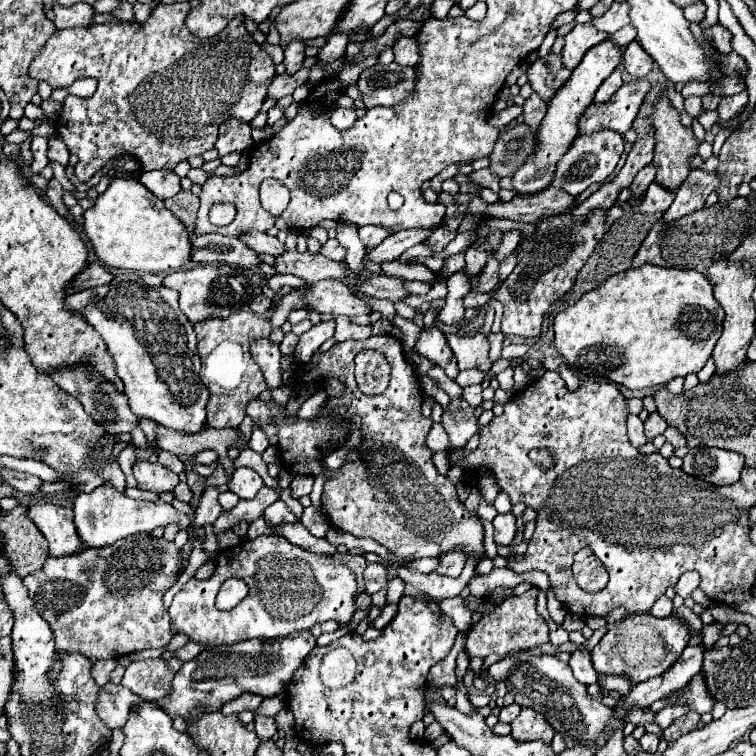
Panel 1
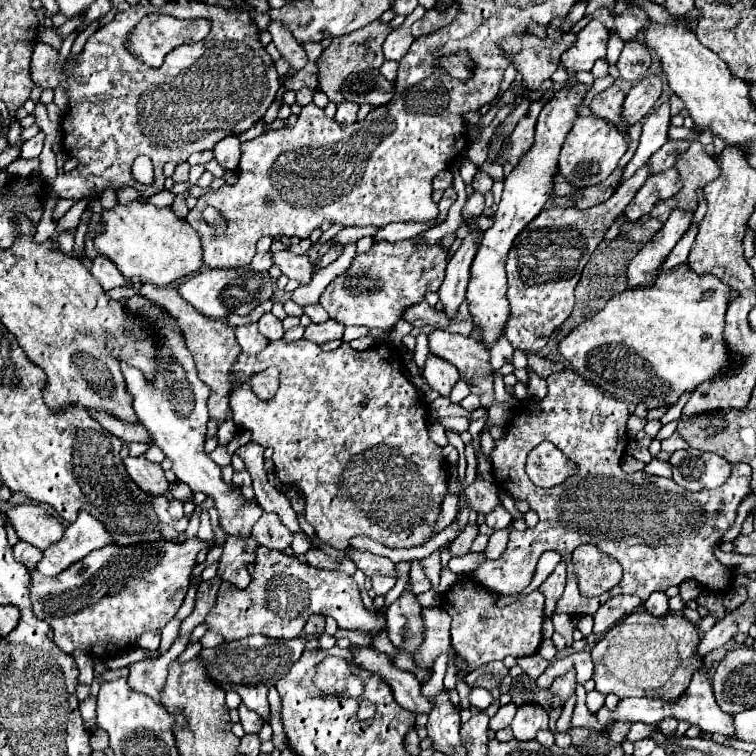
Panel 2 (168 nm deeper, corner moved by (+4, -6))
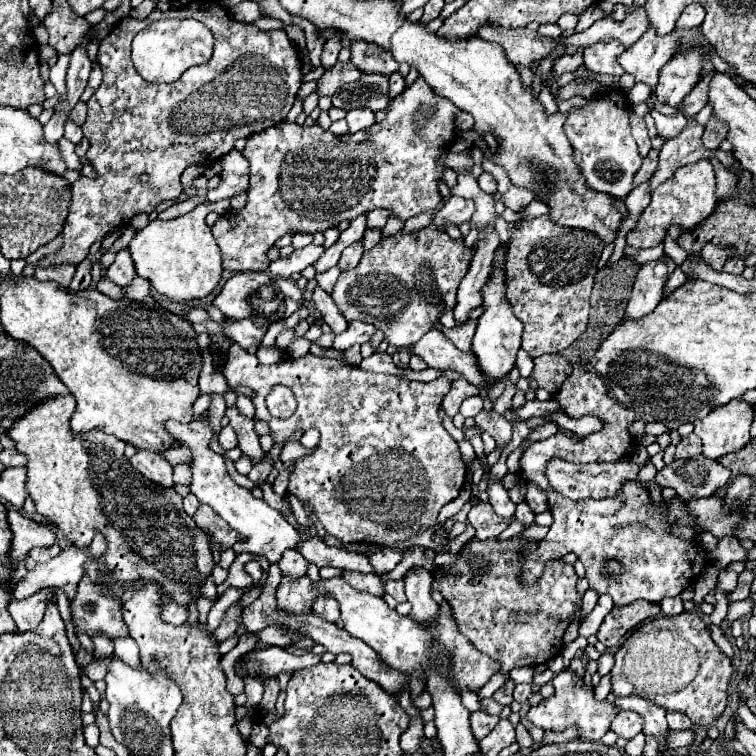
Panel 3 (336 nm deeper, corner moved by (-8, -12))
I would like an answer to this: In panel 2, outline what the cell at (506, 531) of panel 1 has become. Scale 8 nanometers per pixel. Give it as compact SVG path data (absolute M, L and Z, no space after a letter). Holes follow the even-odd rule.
M498 504L490 514L486 514L486 524L492 526L494 530L508 528L510 522L512 522L512 514L510 514L502 504Z

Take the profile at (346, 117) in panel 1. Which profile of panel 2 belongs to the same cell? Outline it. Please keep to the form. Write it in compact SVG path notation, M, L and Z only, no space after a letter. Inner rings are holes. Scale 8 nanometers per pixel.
M344 100L344 102L338 104L338 110L336 110L334 120L338 124L352 124L352 122L356 122L356 114L358 114L358 104Z

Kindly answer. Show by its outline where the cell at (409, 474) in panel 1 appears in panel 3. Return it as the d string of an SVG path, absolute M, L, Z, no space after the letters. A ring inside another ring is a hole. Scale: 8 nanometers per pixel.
M238 344L230 346L228 362L222 374L230 386L246 386L254 392L252 402L256 406L256 418L268 422L270 436L276 440L276 444L290 440L290 436L298 430L320 430L320 442L314 452L294 462L288 492L298 496L298 500L308 500L326 532L336 536L344 546L366 542L394 548L396 544L430 530L436 524L440 508L454 500L466 482L468 470L460 458L458 444L444 430L438 416L438 406L452 384L448 378L436 378L426 384L412 382L392 374L372 374L346 360L334 360L316 354L306 354L302 358L284 356L280 362L264 366L254 354L246 352ZM277 384L290 386L298 400L294 416L286 420L272 418L266 408L264 398Z

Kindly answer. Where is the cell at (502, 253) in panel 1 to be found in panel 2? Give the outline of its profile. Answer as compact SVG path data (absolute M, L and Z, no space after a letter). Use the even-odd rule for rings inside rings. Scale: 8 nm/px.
M566 84L564 90L558 92L556 98L544 106L536 124L536 144L528 150L528 154L506 178L502 200L494 214L494 224L490 230L482 234L480 250L474 256L474 262L470 268L470 284L466 288L466 300L468 300L468 310L472 314L474 328L480 330L482 344L488 348L494 346L494 342L498 342L498 338L502 336L504 326L508 322L508 314L510 314L508 300L506 300L506 270L504 270L508 250L514 238L520 234L520 230L528 222L532 222L536 214L540 214L540 210L552 196L552 184L554 184L552 180L558 170L558 154L566 140L566 134L572 130L572 122L578 116L578 106L582 104L582 98L586 92L588 88L584 84L576 84L576 86Z

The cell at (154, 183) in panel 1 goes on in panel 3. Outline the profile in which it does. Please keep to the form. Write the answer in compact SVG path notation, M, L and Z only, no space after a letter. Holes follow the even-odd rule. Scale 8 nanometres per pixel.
M240 150L228 152L222 160L222 184L218 188L208 190L206 199L214 202L222 198L232 198L234 194L248 188L248 160L242 156Z

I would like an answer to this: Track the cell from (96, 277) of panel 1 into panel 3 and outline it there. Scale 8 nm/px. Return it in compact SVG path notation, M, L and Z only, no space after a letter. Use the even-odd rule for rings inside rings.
M120 250L116 254L116 260L106 270L106 276L122 288L128 286L136 278L136 270L132 268L132 258L128 256L128 250Z

